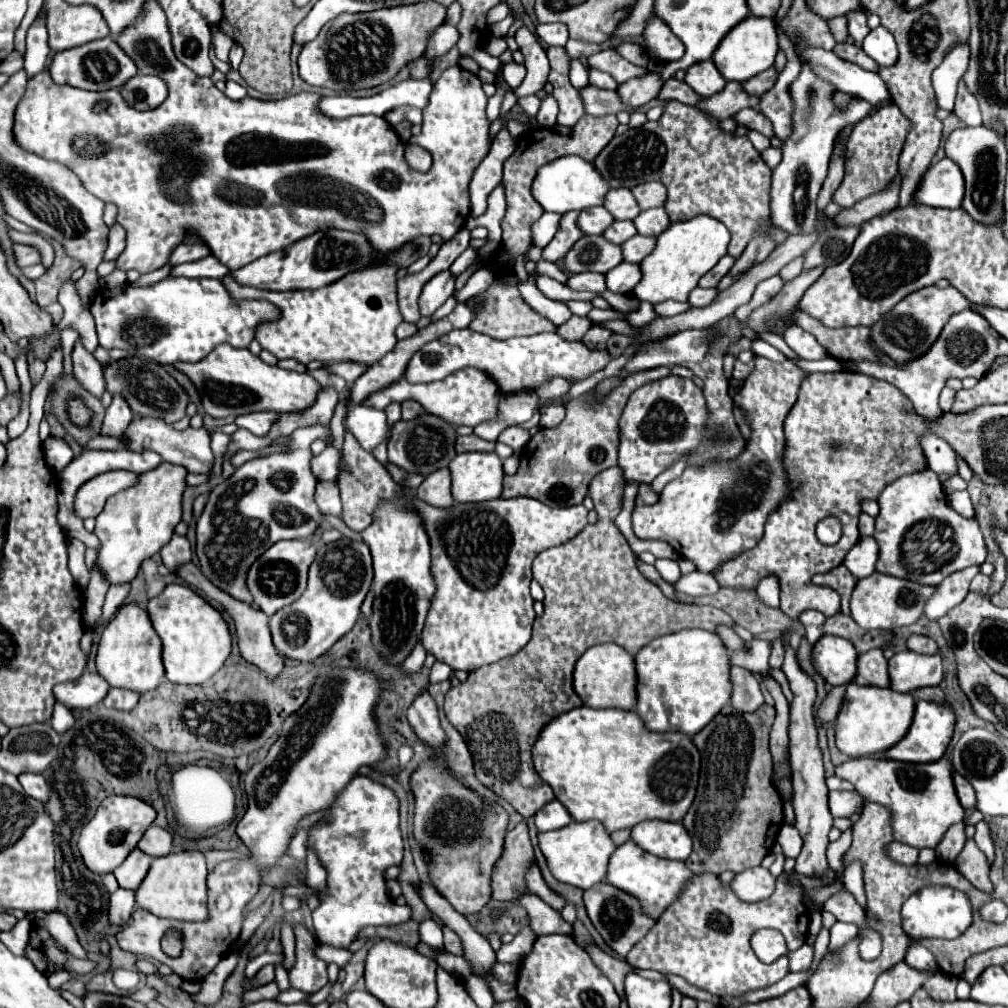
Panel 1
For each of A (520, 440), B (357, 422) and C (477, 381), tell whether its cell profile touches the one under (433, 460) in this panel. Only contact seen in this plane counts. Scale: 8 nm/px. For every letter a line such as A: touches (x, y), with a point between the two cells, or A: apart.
A: apart
B: touches (388, 435)
C: touches (440, 416)

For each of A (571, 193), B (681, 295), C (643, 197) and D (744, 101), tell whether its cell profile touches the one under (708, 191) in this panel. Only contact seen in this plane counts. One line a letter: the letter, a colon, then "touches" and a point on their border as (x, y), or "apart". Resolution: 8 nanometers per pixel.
A: touches (600, 175)
B: touches (714, 219)
C: touches (657, 182)
D: touches (708, 113)

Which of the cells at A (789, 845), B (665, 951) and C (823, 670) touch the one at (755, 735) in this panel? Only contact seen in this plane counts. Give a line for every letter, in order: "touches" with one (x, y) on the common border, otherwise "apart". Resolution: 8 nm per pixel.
A: touches (779, 831)
B: touches (705, 874)
C: apart

